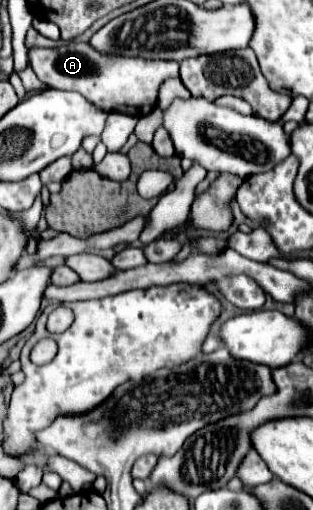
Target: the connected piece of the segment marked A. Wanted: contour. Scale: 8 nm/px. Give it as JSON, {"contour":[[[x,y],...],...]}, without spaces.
{"contour":[[[69,41],[55,49],[29,49],[29,65],[33,67],[39,81],[53,89],[77,91],[87,97],[93,105],[105,107],[107,113],[117,111],[133,117],[143,117],[157,105],[157,93],[165,79],[179,77],[177,61],[147,61],[137,57],[105,57],[97,55],[89,43]]]}

